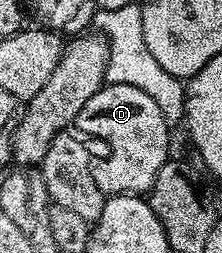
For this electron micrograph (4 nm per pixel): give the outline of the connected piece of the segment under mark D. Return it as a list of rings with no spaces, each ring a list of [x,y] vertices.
[[[106,83],[95,94],[91,94],[87,106],[83,106],[83,110],[79,110],[75,124],[76,127],[82,128],[80,131],[86,137],[94,136],[95,139],[102,140],[109,147],[109,161],[105,164],[106,170],[109,171],[109,180],[100,181],[101,191],[106,194],[148,193],[159,170],[171,158],[171,152],[169,152],[171,126],[160,113],[158,103],[137,86]]]

